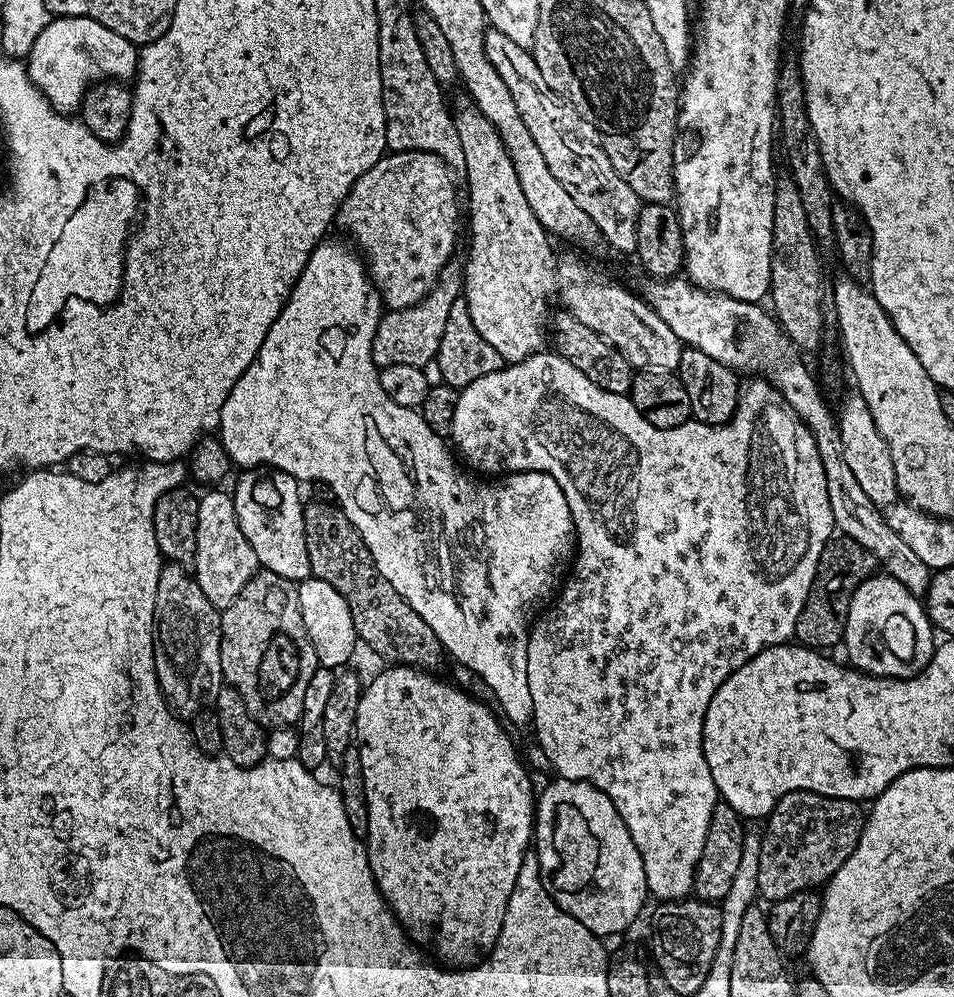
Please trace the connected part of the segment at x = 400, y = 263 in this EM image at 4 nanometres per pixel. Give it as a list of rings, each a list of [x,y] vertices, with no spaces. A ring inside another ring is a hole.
[[[389,151],[378,162],[374,162],[365,173],[360,174],[354,182],[352,189],[346,194],[346,198],[341,201],[339,209],[334,217],[337,225],[341,224],[350,235],[356,236],[355,247],[366,257],[366,267],[368,275],[372,277],[372,283],[376,285],[377,292],[382,297],[382,304],[385,309],[395,310],[398,308],[412,308],[423,296],[427,296],[428,291],[434,287],[436,281],[440,278],[440,272],[453,259],[456,252],[456,239],[460,236],[460,220],[462,224],[462,200],[456,197],[456,184],[454,173],[449,168],[448,163],[438,154],[433,152],[393,152]]]

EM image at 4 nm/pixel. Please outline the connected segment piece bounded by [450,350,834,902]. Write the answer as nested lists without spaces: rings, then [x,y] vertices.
[[[541,350],[536,352],[533,356],[527,356],[526,359],[517,364],[505,363],[504,367],[494,370],[494,374],[485,374],[482,378],[476,379],[475,382],[467,384],[465,388],[459,389],[460,397],[458,398],[458,407],[454,410],[454,426],[452,427],[450,440],[454,448],[454,443],[456,443],[457,449],[455,448],[455,451],[458,453],[459,459],[463,461],[469,469],[471,469],[470,467],[481,468],[484,472],[496,472],[495,474],[509,472],[545,472],[546,474],[550,474],[550,478],[554,478],[554,482],[558,482],[558,486],[562,486],[562,490],[566,494],[566,502],[570,506],[576,549],[574,552],[574,563],[570,568],[570,575],[563,581],[554,603],[539,617],[541,620],[538,621],[537,624],[535,621],[535,623],[531,625],[528,633],[526,682],[530,682],[532,724],[534,725],[534,729],[536,728],[536,740],[540,743],[540,748],[544,751],[545,758],[552,763],[552,768],[556,771],[555,775],[557,777],[565,780],[584,780],[587,784],[593,784],[595,788],[602,790],[608,795],[610,802],[614,802],[616,813],[622,818],[622,822],[626,822],[626,830],[630,830],[630,838],[634,842],[634,846],[638,846],[638,854],[642,854],[642,866],[646,870],[646,882],[648,883],[649,893],[651,893],[653,897],[657,896],[655,899],[660,902],[683,900],[692,892],[694,870],[698,866],[698,858],[702,858],[702,846],[706,846],[706,830],[710,826],[710,814],[718,802],[718,793],[714,786],[714,778],[710,774],[710,766],[704,757],[704,715],[710,706],[710,698],[714,698],[718,686],[722,686],[722,682],[729,674],[741,668],[746,661],[750,658],[754,658],[762,650],[772,648],[776,644],[787,644],[795,637],[798,614],[802,614],[802,606],[810,594],[810,586],[816,577],[816,564],[820,560],[822,550],[834,536],[830,498],[828,497],[828,490],[826,488],[826,474],[822,466],[822,458],[818,454],[818,446],[814,442],[814,434],[810,434],[810,430],[800,421],[795,410],[786,403],[784,395],[781,394],[774,385],[769,384],[768,381],[763,378],[749,379],[752,381],[750,381],[749,384],[745,383],[743,385],[736,412],[732,416],[732,419],[726,421],[724,424],[703,424],[697,420],[690,419],[677,428],[659,428],[650,422],[646,422],[646,418],[637,410],[637,407],[634,406],[631,395],[623,396],[622,394],[614,394],[613,392],[602,390],[597,384],[590,382],[590,378],[586,378],[586,374],[582,374],[582,370],[578,370],[578,366],[570,366],[570,362],[566,362],[566,358],[562,358],[559,351],[548,351],[549,350]]]

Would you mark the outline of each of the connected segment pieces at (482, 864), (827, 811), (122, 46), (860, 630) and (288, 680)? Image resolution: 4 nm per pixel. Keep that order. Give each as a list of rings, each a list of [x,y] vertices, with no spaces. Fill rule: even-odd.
[[[407,666],[385,668],[388,669],[378,673],[369,684],[367,681],[366,687],[361,691],[354,733],[355,743],[360,750],[364,793],[368,803],[368,830],[366,833],[368,865],[372,876],[376,879],[376,889],[383,896],[384,903],[391,908],[393,916],[400,921],[400,927],[417,945],[429,944],[441,956],[439,959],[448,966],[479,964],[496,945],[496,939],[506,914],[508,899],[517,884],[518,870],[534,840],[532,780],[528,777],[528,772],[524,769],[524,764],[520,761],[520,756],[516,753],[511,738],[504,733],[505,725],[498,719],[495,711],[492,713],[487,708],[489,705],[485,701],[477,700],[475,696],[455,683],[449,682],[447,684],[446,681],[439,680],[436,674],[428,670]]]
[[[791,792],[767,817],[760,837],[759,895],[775,902],[827,885],[828,879],[854,854],[864,832],[865,813],[854,800],[818,796],[815,792]]]
[[[58,16],[49,19],[26,57],[28,76],[57,112],[72,114],[93,84],[106,80],[128,82],[136,75],[138,48],[122,34],[114,34],[102,22],[85,16]]]
[[[869,574],[850,598],[842,648],[848,651],[847,663],[859,672],[905,680],[918,675],[930,662],[934,651],[932,632],[934,633],[934,625],[928,618],[921,597],[910,594],[910,590],[906,590],[906,586],[898,582],[898,578],[887,574]]]
[[[257,571],[250,582],[246,582],[238,598],[234,598],[234,602],[223,609],[220,618],[220,653],[224,684],[233,688],[242,698],[246,710],[257,724],[273,729],[292,726],[299,721],[303,713],[306,686],[310,686],[310,678],[316,672],[318,661],[302,622],[298,587],[293,581],[273,572]]]

